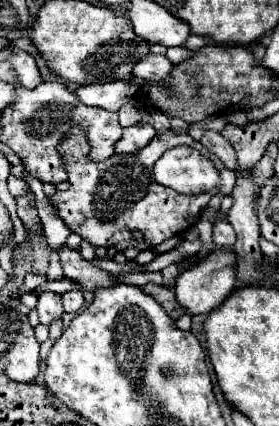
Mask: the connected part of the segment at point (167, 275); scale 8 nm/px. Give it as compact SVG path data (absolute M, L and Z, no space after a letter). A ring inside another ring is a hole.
M177 263L170 264L168 268L164 268L164 270L162 270L162 286L166 286L166 288L174 288L179 273L179 266Z

